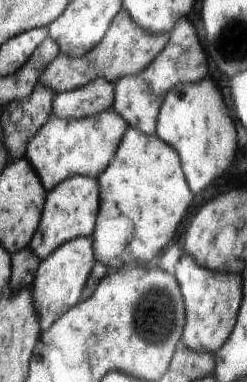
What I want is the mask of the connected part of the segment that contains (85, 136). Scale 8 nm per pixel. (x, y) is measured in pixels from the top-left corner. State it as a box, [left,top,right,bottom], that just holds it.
[24,109,128,190]

